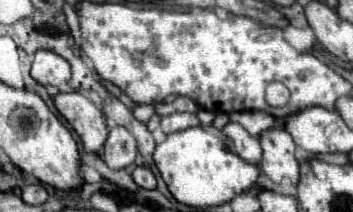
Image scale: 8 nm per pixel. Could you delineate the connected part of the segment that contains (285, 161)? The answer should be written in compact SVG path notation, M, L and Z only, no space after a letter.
M271 128L259 138L263 146L261 170L271 178L271 182L281 184L285 178L297 186L299 182L299 162L295 158L295 142L285 128Z

